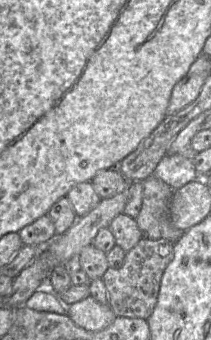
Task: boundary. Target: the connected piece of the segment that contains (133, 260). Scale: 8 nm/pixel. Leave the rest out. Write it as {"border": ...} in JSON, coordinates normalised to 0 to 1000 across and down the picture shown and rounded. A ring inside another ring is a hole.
{"border":[[[791,703],[664,709],[597,744],[573,788],[512,788],[483,821],[512,862],[512,897],[555,932],[701,938],[749,879],[768,812],[820,759],[825,715]]]}

